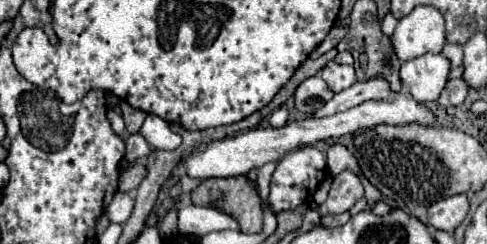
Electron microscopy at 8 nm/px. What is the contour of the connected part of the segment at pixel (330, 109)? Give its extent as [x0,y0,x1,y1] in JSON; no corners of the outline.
[314,75,392,117]

